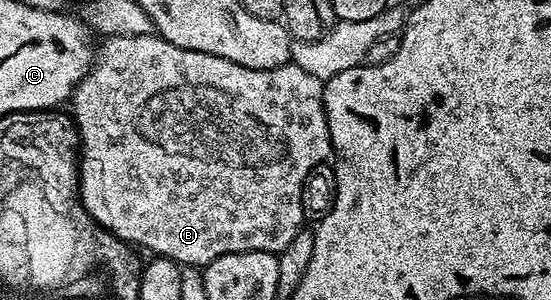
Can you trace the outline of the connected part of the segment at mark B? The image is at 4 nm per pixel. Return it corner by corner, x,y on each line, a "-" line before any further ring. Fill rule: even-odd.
159,34
109,36
101,44
104,45
101,48
99,45
92,68
82,78
82,82
78,82
70,101
70,115
76,122
76,132
80,136
78,171
80,200
84,203
84,209
119,240
141,249
149,248
157,257
174,260
181,266
203,266
214,262
214,258
222,258
222,254
235,252
279,254
286,250
286,246
294,242
294,234
305,227
306,213
300,199
306,174
333,155
330,126
324,113
324,81
314,78
314,74
306,74
306,70
291,62
274,70
250,70
214,54
174,46

